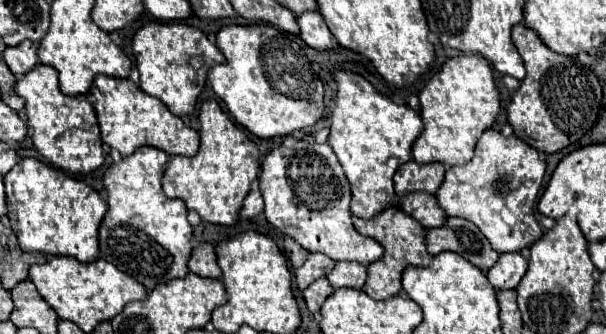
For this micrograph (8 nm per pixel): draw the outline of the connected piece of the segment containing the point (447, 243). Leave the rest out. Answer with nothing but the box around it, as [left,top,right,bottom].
[427,218,499,272]

